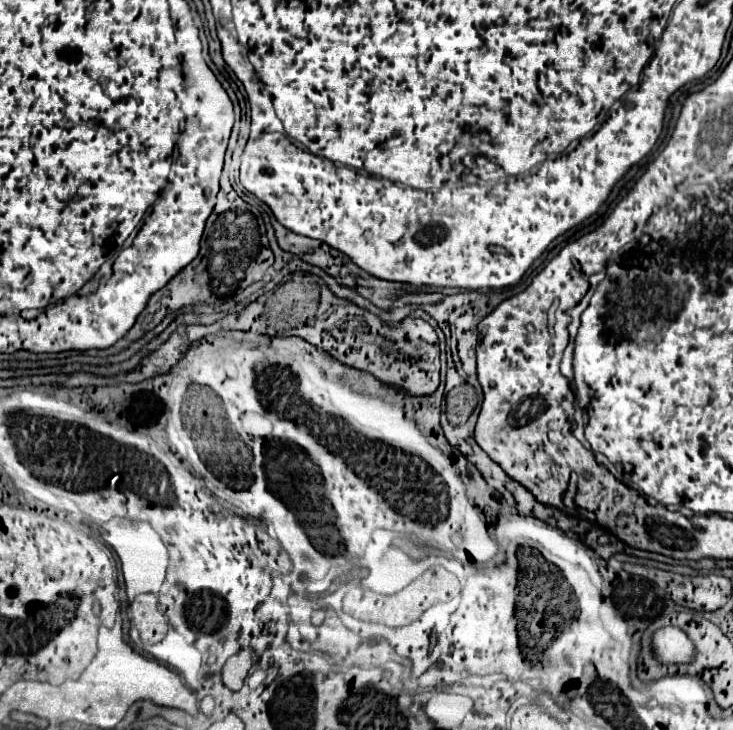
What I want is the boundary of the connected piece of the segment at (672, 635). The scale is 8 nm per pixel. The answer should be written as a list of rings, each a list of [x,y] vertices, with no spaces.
[[[670,625],[670,627],[662,627],[652,635],[652,651],[658,663],[668,665],[684,665],[684,663],[692,663],[694,655],[696,655],[696,645],[688,639],[688,635]]]

